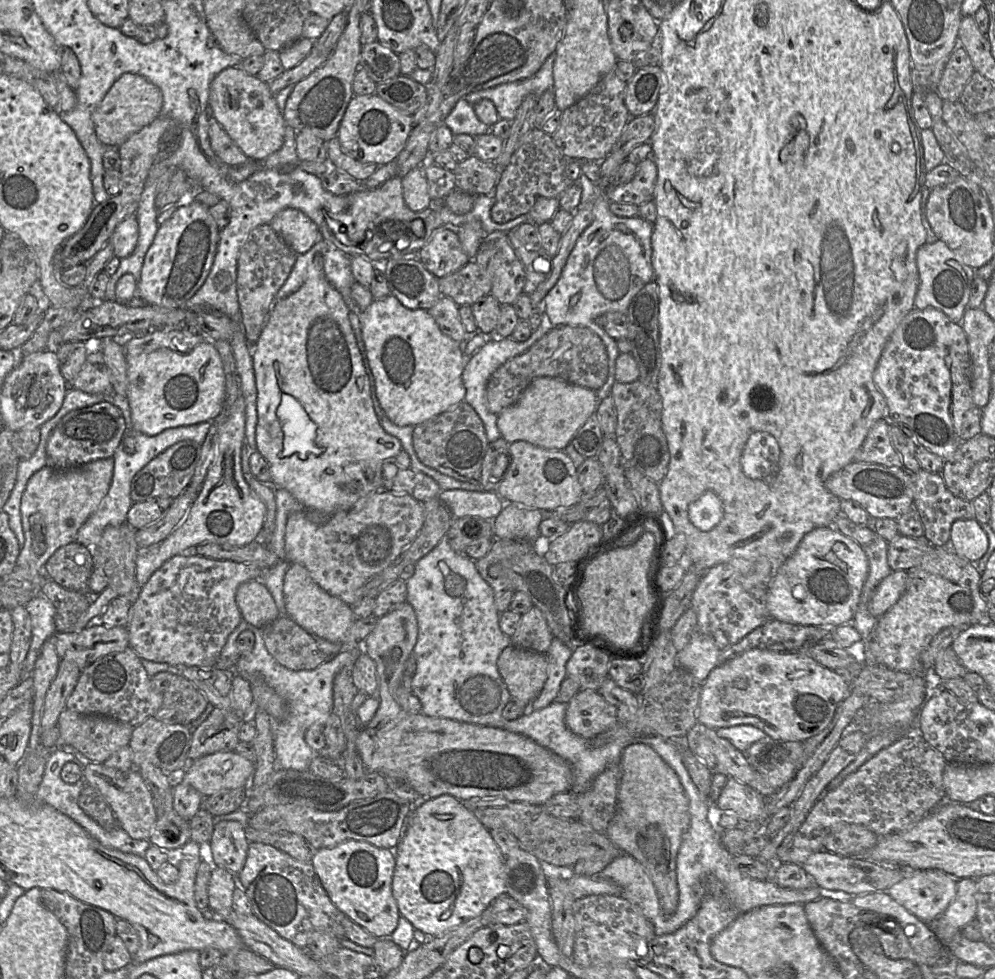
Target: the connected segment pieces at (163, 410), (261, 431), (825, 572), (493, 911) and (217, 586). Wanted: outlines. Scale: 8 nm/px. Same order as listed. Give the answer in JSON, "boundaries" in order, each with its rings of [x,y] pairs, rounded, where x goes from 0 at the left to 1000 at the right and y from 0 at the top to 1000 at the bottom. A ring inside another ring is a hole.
{"boundaries":[[[[203,348],[190,361],[160,356],[127,363],[133,437],[149,445],[181,435],[211,431],[221,424],[226,410],[226,380],[217,354]]],[[[324,275],[321,277],[320,283],[310,283],[307,289],[298,297],[277,307],[274,311],[254,358],[254,373],[258,395],[257,456],[258,460],[265,466],[270,474],[274,499],[284,498],[290,502],[298,510],[298,512],[307,518],[307,520],[316,520],[333,527],[342,522],[352,521],[363,509],[372,504],[386,501],[384,485],[385,475],[389,472],[398,472],[398,466],[404,460],[402,449],[386,439],[377,421],[372,399],[372,387],[351,327],[351,320],[352,316],[347,309],[343,299],[330,288]],[[278,378],[280,378],[284,384],[282,395],[280,395],[278,391]],[[283,400],[288,401],[299,409],[312,428],[318,433],[319,439],[317,455],[320,458],[325,457],[327,460],[322,465],[312,463],[307,470],[302,469],[299,464],[294,464],[291,467],[280,468],[280,463],[284,461],[285,443],[281,429],[278,425],[278,418],[282,411]]],[[[838,537],[819,539],[806,550],[799,563],[781,579],[775,589],[771,610],[774,631],[811,639],[842,640],[856,636],[872,582],[870,566],[860,553],[847,546]]],[[[505,912],[483,933],[486,946],[492,944],[514,945],[528,941],[529,930],[514,915]]],[[[190,563],[175,568],[156,583],[143,600],[134,616],[127,640],[130,661],[142,672],[157,677],[167,677],[172,682],[194,680],[215,682],[230,649],[244,633],[237,616],[239,600],[250,592],[261,591],[264,582],[257,576],[232,572],[217,572]]]]}

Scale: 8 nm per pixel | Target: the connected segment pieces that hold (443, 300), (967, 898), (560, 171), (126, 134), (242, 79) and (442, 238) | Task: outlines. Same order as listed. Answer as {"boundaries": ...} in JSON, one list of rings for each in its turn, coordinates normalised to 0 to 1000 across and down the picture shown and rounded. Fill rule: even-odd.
{"boundaries":[[[[443,302],[430,319],[445,341],[462,350],[469,347],[471,342],[464,331],[461,312],[452,303]]],[[[973,896],[962,898],[958,919],[937,945],[942,958],[951,968],[959,956],[981,938],[981,926],[981,898]]],[[[536,131],[524,143],[511,170],[503,177],[496,194],[494,225],[506,228],[531,219],[542,202],[561,202],[576,186],[569,180],[570,161],[557,146],[554,138]]],[[[125,75],[115,84],[92,116],[97,141],[107,149],[119,150],[160,120],[163,108],[164,97],[157,87],[146,79]]],[[[240,67],[229,68],[223,72],[211,86],[209,106],[218,125],[252,163],[265,163],[283,150],[287,131],[285,117],[279,111],[277,99],[272,95],[269,86],[262,83],[258,78],[246,75]]],[[[447,232],[436,237],[419,264],[439,284],[455,280],[472,267],[459,238]]]]}

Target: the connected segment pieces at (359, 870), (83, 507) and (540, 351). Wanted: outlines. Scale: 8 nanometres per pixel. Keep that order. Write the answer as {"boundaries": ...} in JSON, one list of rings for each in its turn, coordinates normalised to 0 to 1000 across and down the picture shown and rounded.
{"boundaries":[[[[347,858],[337,864],[316,869],[314,885],[336,924],[351,939],[379,958],[392,957],[402,933],[394,913],[396,869],[370,860]]],[[[114,467],[98,469],[68,480],[46,477],[28,491],[21,511],[21,531],[25,556],[16,578],[39,585],[57,561],[77,554],[77,545],[109,504],[114,487]]],[[[558,333],[527,361],[499,376],[488,393],[490,418],[501,424],[517,413],[540,385],[556,385],[600,399],[611,383],[611,362],[605,346],[590,334]]]]}

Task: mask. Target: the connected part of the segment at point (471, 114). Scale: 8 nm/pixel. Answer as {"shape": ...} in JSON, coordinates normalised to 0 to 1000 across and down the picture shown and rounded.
{"shape":[[[466,100],[460,102],[454,113],[449,117],[446,127],[458,137],[471,137],[475,140],[488,137],[492,131],[484,126],[473,108]]]}

